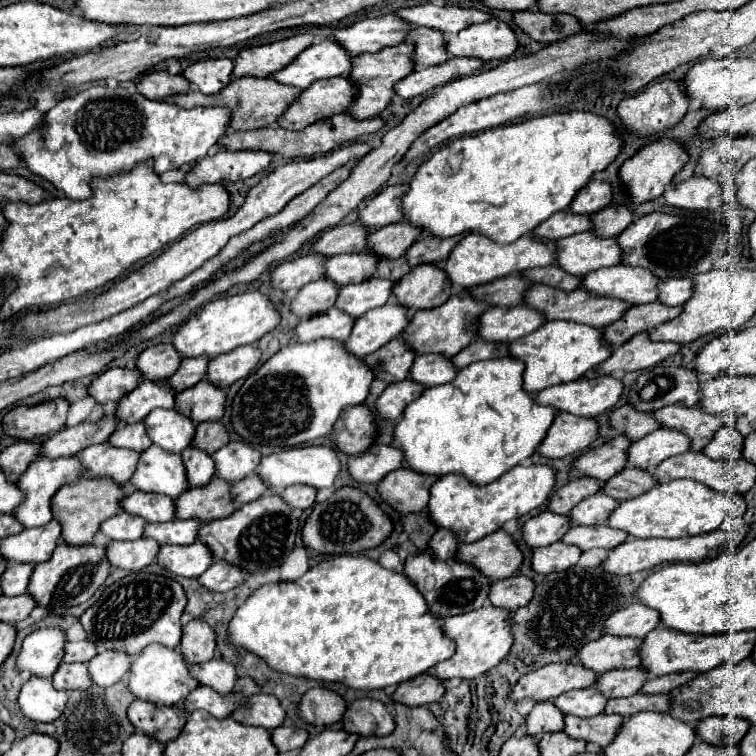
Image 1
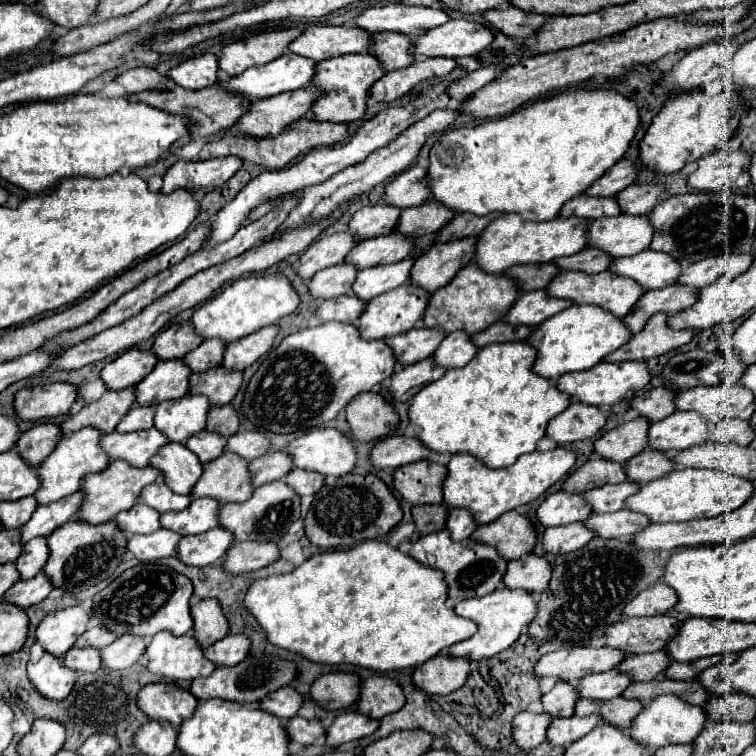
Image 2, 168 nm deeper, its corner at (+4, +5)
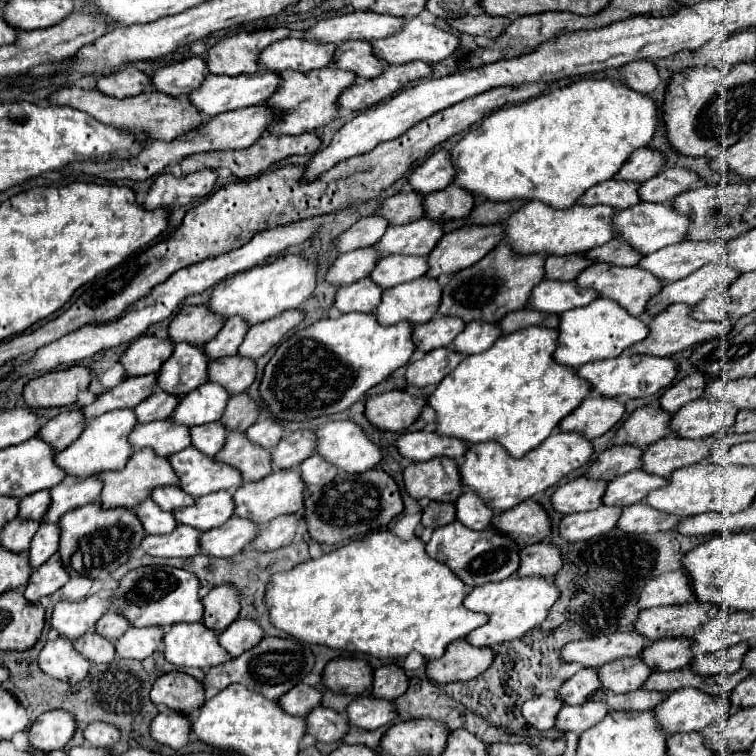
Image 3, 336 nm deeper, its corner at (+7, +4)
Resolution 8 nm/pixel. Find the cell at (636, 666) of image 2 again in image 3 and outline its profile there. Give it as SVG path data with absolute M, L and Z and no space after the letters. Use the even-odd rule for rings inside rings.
M673 637L673 639L659 639L653 641L643 653L645 661L653 671L673 671L689 667L693 661L693 641L687 637Z

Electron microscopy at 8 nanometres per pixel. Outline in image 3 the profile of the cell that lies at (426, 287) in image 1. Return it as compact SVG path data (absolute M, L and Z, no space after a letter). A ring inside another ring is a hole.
M465 225L447 233L429 253L429 277L457 273L483 259L505 239L503 225Z

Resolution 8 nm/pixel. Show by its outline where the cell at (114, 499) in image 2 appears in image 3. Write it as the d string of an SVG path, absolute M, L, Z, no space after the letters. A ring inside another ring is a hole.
M145 447L141 451L137 451L131 461L125 465L125 469L121 471L103 471L101 473L101 481L105 483L103 485L103 491L101 491L101 505L103 507L137 507L143 499L147 499L151 495L151 491L155 487L163 487L163 485L179 485L179 477L175 475L171 463L169 463L169 457L161 457L157 455L151 447Z

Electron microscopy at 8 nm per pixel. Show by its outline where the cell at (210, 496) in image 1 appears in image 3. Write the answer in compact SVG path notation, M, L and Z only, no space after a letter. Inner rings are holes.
M229 431L227 443L219 451L217 459L229 463L231 467L237 467L245 481L259 481L273 471L271 451L257 443L251 443L241 431Z

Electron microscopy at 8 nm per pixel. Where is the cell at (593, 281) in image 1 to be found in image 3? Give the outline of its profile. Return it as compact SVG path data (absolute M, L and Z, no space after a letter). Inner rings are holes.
M683 241L677 245L663 247L661 251L649 253L641 259L641 267L663 279L663 283L679 281L699 267L711 263L723 255L725 241Z

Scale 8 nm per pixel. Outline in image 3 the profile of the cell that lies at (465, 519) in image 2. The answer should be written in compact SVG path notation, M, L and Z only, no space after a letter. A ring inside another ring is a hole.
M465 491L457 499L457 521L465 523L469 529L483 531L491 525L495 511L485 505L485 501L475 491Z

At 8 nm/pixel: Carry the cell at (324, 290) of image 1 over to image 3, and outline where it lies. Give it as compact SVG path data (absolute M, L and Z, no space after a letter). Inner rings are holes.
M361 247L355 251L347 251L339 255L339 259L331 265L327 273L327 281L337 287L355 283L359 279L369 277L377 261L379 261L379 253L373 251L373 247Z

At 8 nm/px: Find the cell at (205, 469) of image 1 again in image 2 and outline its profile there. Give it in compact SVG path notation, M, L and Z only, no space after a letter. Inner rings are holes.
M202 430L200 434L194 434L194 436L186 442L186 448L192 450L202 464L206 464L206 462L216 460L218 456L222 456L222 452L224 452L224 442L226 442L224 436L214 434L214 432L208 432L208 430Z

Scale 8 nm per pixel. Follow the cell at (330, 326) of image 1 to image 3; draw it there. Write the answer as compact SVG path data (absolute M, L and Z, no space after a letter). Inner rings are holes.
M369 277L355 281L353 285L343 285L337 289L335 307L343 313L359 311L359 313L373 313L381 303L383 289L373 283Z

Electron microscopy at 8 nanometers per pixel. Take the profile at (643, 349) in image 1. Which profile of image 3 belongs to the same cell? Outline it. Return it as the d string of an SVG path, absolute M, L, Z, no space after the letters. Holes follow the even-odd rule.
M673 303L665 311L661 311L653 321L651 321L651 333L645 341L630 347L634 353L647 355L657 355L657 357L667 357L675 355L679 351L685 351L689 347L695 347L699 343L705 343L717 335L727 335L733 329L733 323L726 317L721 321L697 321L691 317L691 307L685 303Z

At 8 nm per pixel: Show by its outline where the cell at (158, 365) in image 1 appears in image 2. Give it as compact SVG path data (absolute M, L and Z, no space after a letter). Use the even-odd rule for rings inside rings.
M182 322L182 324L172 324L170 328L162 330L156 336L152 354L160 360L174 360L174 358L184 358L196 346L200 346L200 338L192 334L192 326L188 326L188 322Z

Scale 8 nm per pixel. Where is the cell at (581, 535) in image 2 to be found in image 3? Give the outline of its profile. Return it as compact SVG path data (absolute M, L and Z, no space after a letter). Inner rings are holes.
M601 505L599 509L593 511L565 515L559 525L559 531L561 537L567 541L585 541L603 535L605 531L611 531L617 525L619 515L621 515L621 507Z

